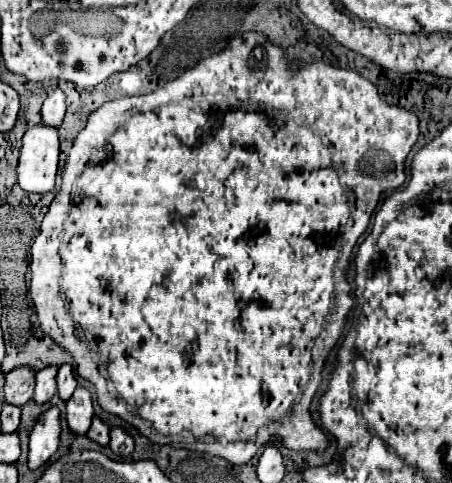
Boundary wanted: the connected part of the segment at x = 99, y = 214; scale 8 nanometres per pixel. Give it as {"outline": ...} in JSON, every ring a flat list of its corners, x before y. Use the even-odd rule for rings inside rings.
{"outline":[[244,32,244,34,240,34,240,36,234,36,234,38,230,40,230,44,228,44,226,50,222,50,222,52,218,52,218,54,212,54,210,58,202,60,202,62,200,62,198,66,194,66,194,68,187,69,182,75,169,81,163,88,156,90,156,92,146,94,146,96,124,97,119,100,114,100,114,102,102,104,98,110,94,110,94,112,90,114,86,128,84,128,84,130,78,134,78,138,74,140,74,146,72,146,72,150,70,150,66,156,61,189,56,194,56,198,52,200,50,210,48,210,48,214,46,214,44,220,42,220,40,234,38,234,38,238,34,240,34,244,32,244,32,258,30,258,30,272,32,272,30,298,32,298,34,306,36,306,40,326,42,326,42,330,44,330,50,338,54,338,58,344,62,344,66,350,70,350,70,352,74,354,76,364,78,364,78,374,94,384,96,396,98,396,98,402,102,404,102,408,108,410,108,412,112,412,112,414,118,414,118,416,122,416,124,420,128,420,130,424,134,424,134,426,136,426,144,436,148,436,152,442,174,444,174,446,182,446,182,448,188,448,188,450,208,452,208,454,220,456,220,458,224,458,224,460,228,460,228,462,232,462,232,464,246,464,246,462,250,462,250,460,256,456,258,448,264,446,266,442,270,442,272,436,276,436,276,438,278,438,284,446,288,446,290,450,318,450,318,452,320,452,320,450,324,450,324,448,328,446,328,438,326,438,324,432,312,422,308,408,310,408,312,396,316,394,318,384,320,384,320,370,322,370,324,358,326,358,328,350,332,350,337,345,338,338,342,337,347,316,354,306,354,298,352,298,351,295,352,288,346,281,346,278,344,278,344,272,346,272,346,266,348,266,348,258,350,258,352,246,356,244,358,236,366,230,368,220,370,220,370,216,372,216,372,212,374,212,374,208,376,208,376,204,378,204,378,200,380,200,380,194,386,192,386,190,396,190,396,188,400,188,400,186,404,184,404,160,406,160,406,156,410,154,410,150,412,150,412,146,416,144,416,140,418,140,418,118,416,118,412,112,408,112,408,110,402,110,402,108,396,108,396,106,390,106,390,104,382,102,380,96,378,96,376,86,374,86,372,82,368,82,366,78,362,78,360,74,356,74,356,72,352,72,352,70,342,70,342,68,336,68,336,66,330,66,330,64,324,64,324,62,300,64,300,70,298,70,296,74,290,72,290,66,292,66,292,62,284,56,284,52,282,52,278,46,270,44,270,42,266,40,266,36,262,36,262,34,258,34,258,32],[254,46,266,46,266,58,268,58,268,66,266,66,264,70,260,68,260,70,256,70,256,72,250,70,250,66,248,66,248,58,250,58],[302,116,304,116,304,124,310,128,308,134,306,134,304,126,296,126,296,122,302,124],[264,122,266,122,266,146,264,146,264,138,262,138,262,134,264,134,264,132,262,132,262,124,264,124],[332,158,334,158,334,162,340,160,340,162,342,162,342,168,352,168,352,170,346,170,344,176,342,176,342,186,348,188,348,190,354,190,354,210,352,210,352,214,350,214,350,206,348,206,348,192,346,192,346,190,340,186,340,182,338,182,340,164,334,164],[340,226,344,226,346,232,344,232,344,228,342,228,340,258,338,258,338,248,334,248,334,244,336,244,336,240,338,240,338,236,340,236],[332,270,334,270,334,274,336,274,336,278,334,278,336,290,334,290,334,286,332,286],[60,272,62,272,62,282,60,282,60,286,62,286,62,292,64,292,64,296,66,296,68,308,66,308,66,302,60,298,60,286,58,286],[76,326,78,326,78,332,80,332,80,326,82,326,84,338,88,338,88,340,100,340,100,342,96,342,96,344,98,344,98,346,106,346,106,352,108,352,108,374,106,374,106,378,108,378,108,380,100,374,98,364,94,362,94,352,88,350,86,344,82,344,82,342,78,340,78,336,76,336],[258,430,260,430,260,442,238,442,238,440,254,438,254,436,258,434]]}

